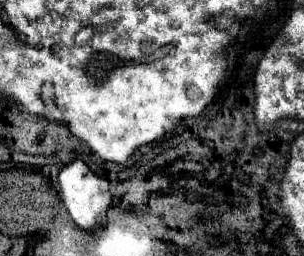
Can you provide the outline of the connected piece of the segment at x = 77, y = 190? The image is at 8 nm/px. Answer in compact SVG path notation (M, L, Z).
M74 160L62 168L58 182L62 202L78 228L92 232L106 226L106 210L112 202L108 180L90 172L82 160Z

